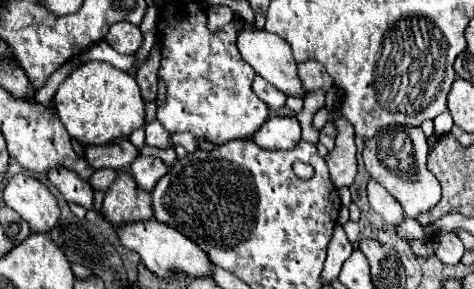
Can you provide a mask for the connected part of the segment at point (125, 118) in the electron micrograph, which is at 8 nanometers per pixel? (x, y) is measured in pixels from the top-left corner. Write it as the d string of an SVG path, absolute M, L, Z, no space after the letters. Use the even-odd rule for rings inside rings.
M89 61L83 63L81 67L77 67L57 89L55 97L55 107L57 107L57 115L61 119L61 123L65 125L65 129L69 131L69 135L73 139L77 139L79 143L87 143L87 145L105 145L111 141L117 141L121 137L129 137L137 127L145 125L145 109L143 109L143 99L139 93L139 85L135 81L135 77L131 77L125 71L115 69L113 65L105 63L105 61Z

